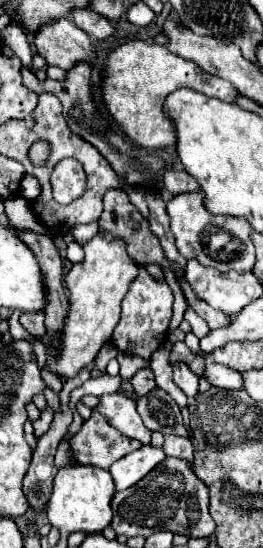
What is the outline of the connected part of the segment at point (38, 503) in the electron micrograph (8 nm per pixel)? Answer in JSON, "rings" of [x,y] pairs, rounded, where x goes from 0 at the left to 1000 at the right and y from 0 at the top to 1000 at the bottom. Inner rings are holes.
{"rings":[[[331,670],[331,673],[316,673],[316,677],[308,677],[293,688],[278,688],[278,692],[232,692],[232,695],[240,695],[240,714],[232,714],[232,721],[224,721],[224,728],[232,728],[232,754],[209,754],[209,765],[202,765],[202,772],[194,772],[194,783],[141,805],[141,816],[133,816],[133,823],[125,823],[125,841],[118,841],[110,859],[103,859],[95,874],[87,874],[87,900],[95,900],[103,914],[110,914],[110,925],[118,925],[133,936],[163,932],[171,922],[179,922],[179,914],[186,914],[194,885],[202,885],[202,874],[209,874],[209,867],[217,867],[217,852],[209,852],[202,834],[209,834],[209,823],[217,823],[224,805],[247,797],[247,790],[255,790],[255,783],[262,783],[270,768],[278,768],[278,757],[270,757],[270,750],[262,750],[262,743],[255,743],[262,717],[270,717],[285,706],[308,706],[338,688],[346,688],[346,673]]]}

